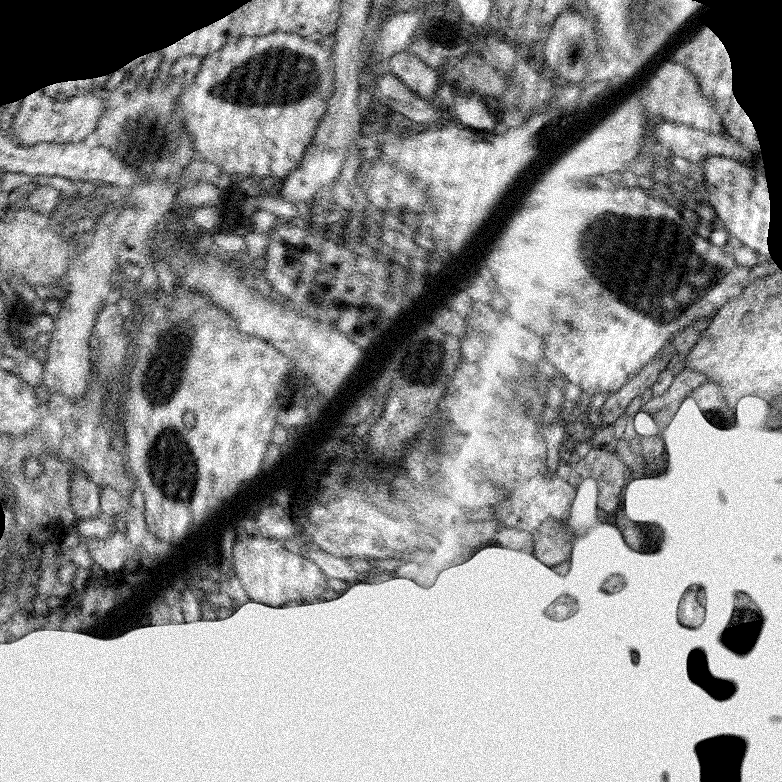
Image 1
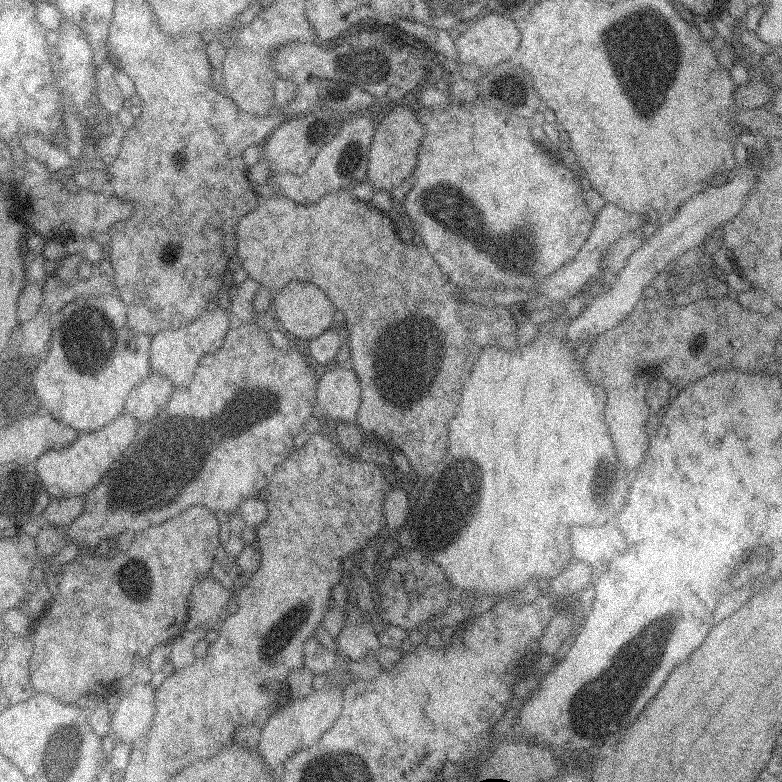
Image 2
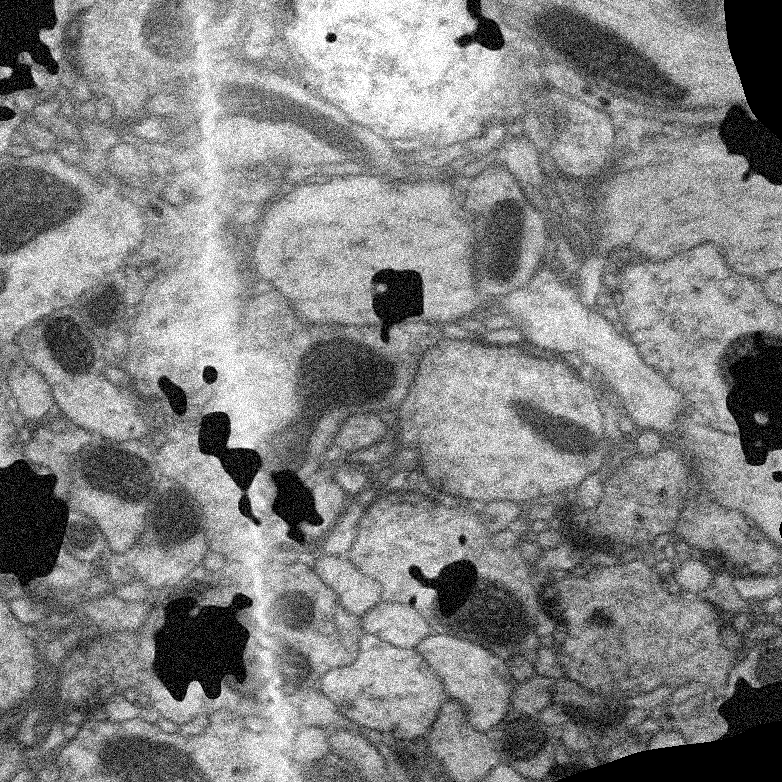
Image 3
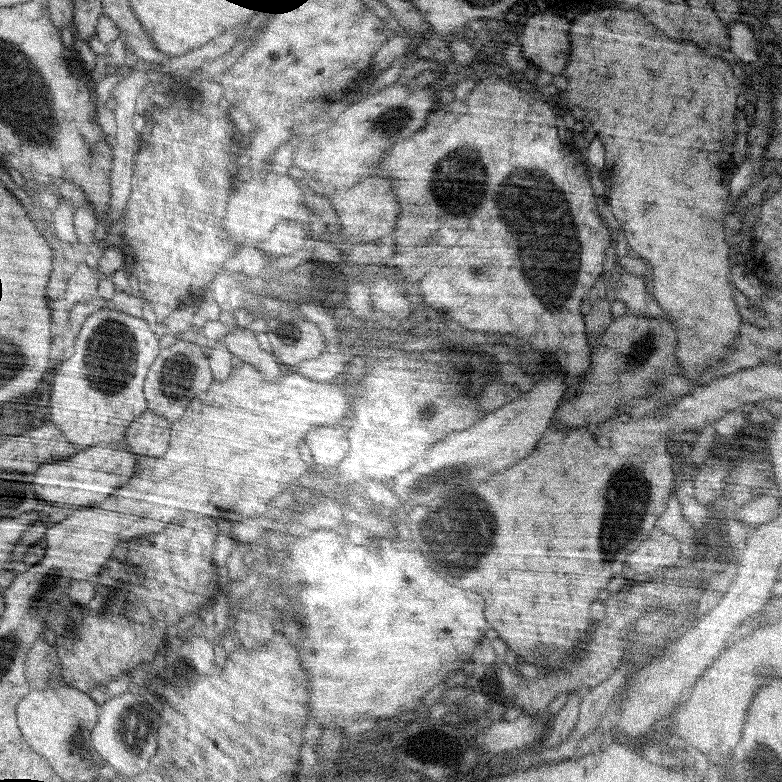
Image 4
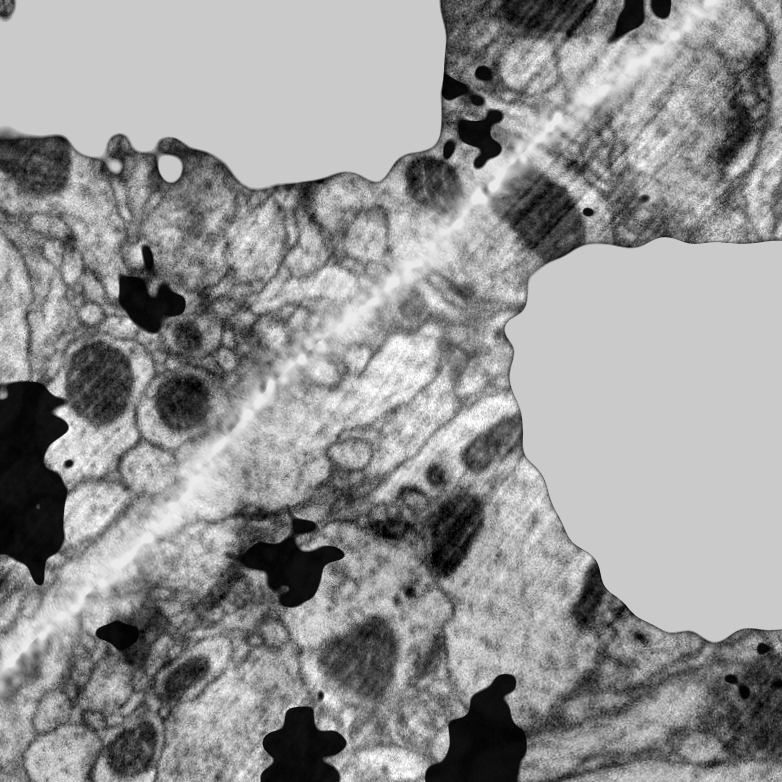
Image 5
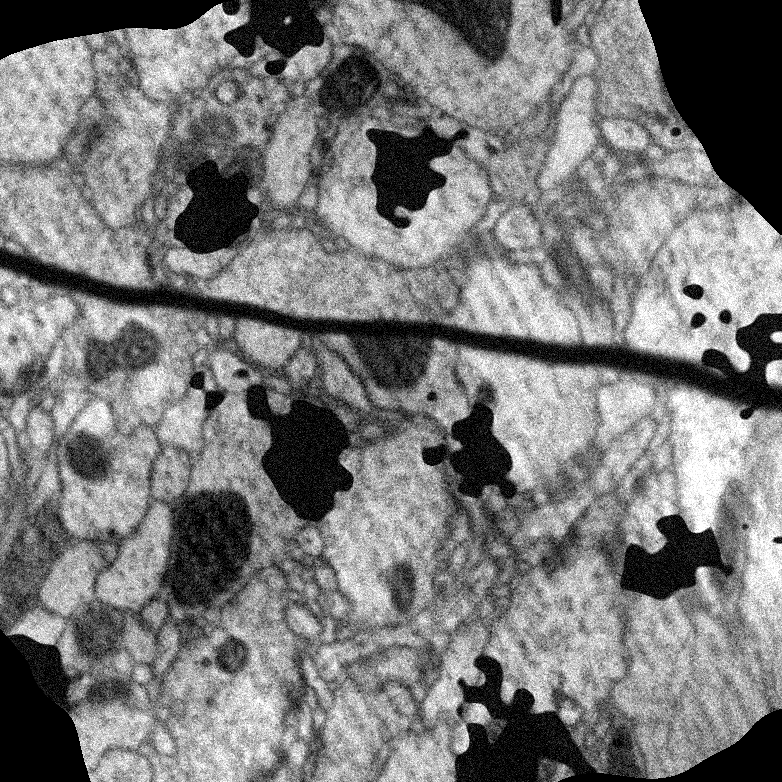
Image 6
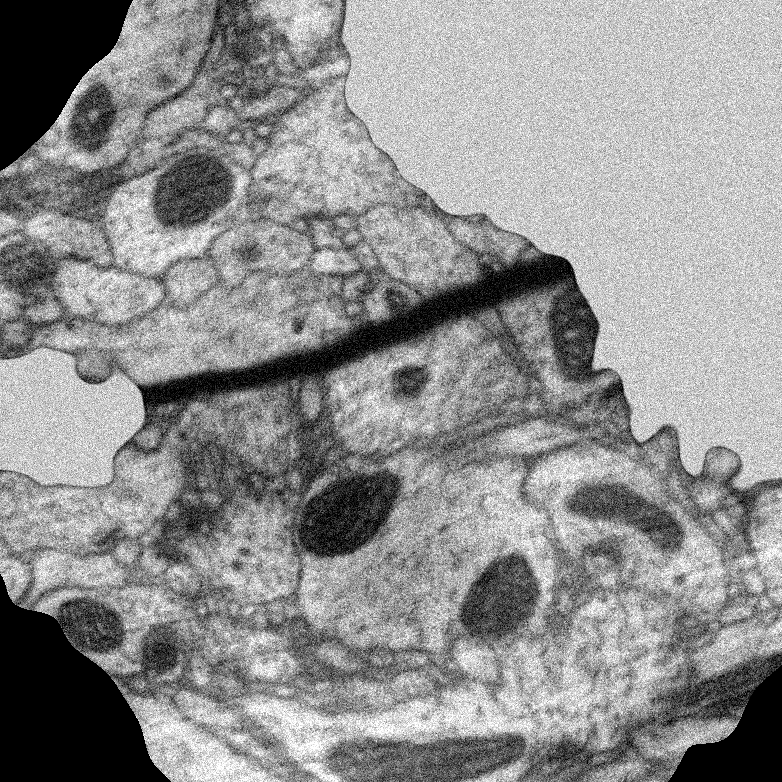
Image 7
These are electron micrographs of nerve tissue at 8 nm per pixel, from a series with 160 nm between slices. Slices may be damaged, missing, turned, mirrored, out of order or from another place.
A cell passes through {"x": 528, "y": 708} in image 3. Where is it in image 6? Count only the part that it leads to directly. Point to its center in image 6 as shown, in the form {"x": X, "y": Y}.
{"x": 140, "y": 642}

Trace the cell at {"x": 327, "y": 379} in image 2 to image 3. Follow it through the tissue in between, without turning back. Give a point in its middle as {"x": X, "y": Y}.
{"x": 361, "y": 430}

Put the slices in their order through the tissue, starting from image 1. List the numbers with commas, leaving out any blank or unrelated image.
1, 5, 4, 7, 2, 6, 3

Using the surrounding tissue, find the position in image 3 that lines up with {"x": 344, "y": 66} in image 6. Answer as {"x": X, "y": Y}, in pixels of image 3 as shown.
{"x": 54, "y": 342}

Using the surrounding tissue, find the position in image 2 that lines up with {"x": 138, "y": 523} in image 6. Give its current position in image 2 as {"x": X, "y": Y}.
{"x": 101, "y": 407}

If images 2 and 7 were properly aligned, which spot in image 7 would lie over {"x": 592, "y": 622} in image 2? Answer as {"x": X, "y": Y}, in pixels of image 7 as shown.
{"x": 411, "y": 691}

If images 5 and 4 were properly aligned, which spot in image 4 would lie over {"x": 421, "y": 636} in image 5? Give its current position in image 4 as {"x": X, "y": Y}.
{"x": 462, "y": 636}

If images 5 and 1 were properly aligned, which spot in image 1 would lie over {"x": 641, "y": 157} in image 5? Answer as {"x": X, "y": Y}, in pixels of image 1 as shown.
{"x": 80, "y": 267}

